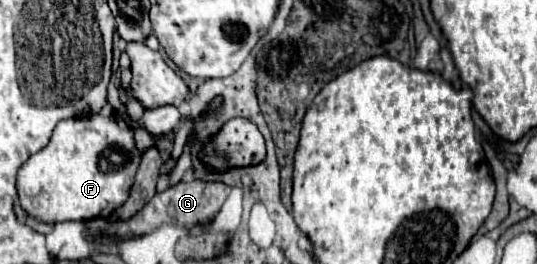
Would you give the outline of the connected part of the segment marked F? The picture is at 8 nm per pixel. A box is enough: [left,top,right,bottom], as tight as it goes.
[16,113,142,223]

